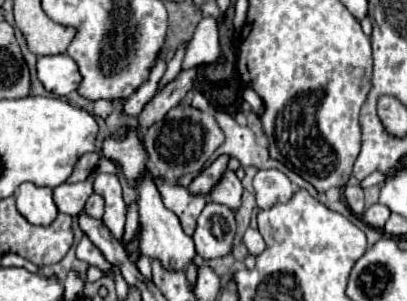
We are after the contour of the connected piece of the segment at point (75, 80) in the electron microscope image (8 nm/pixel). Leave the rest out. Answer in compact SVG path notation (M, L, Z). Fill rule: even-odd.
M68 54L40 56L38 58L38 78L44 84L44 88L52 92L54 96L68 96L82 82L78 64Z

